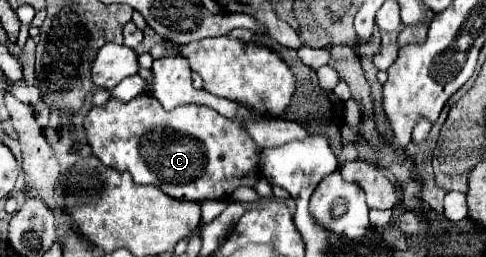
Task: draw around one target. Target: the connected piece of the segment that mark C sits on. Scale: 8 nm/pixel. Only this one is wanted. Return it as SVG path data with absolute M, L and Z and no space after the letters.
M141 93L127 103L109 99L105 105L93 107L85 115L83 127L87 133L87 143L91 145L93 153L103 161L103 165L113 167L117 171L129 171L135 183L155 185L163 193L179 201L201 203L207 199L231 199L237 187L255 187L261 177L259 155L249 133L241 127L239 121L227 119L205 105L179 105L167 111L159 105L159 101L155 101L155 97L151 97L149 93Z

